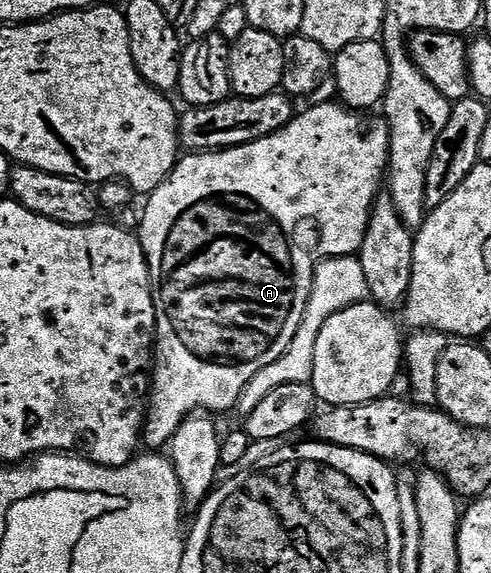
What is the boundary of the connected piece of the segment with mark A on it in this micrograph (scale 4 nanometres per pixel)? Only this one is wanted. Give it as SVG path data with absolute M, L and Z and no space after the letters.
M337 101L309 107L302 115L301 112L294 114L293 119L285 127L263 136L262 139L239 144L237 147L227 147L225 150L202 150L200 153L189 153L178 158L173 172L155 190L148 192L146 199L149 200L145 203L145 212L139 215L139 238L149 266L149 284L153 290L157 334L151 390L143 428L143 443L144 446L149 446L146 448L164 448L189 415L197 412L232 412L247 381L251 381L251 377L255 377L259 369L271 365L271 361L279 361L287 345L291 345L291 337L295 337L295 329L299 329L299 321L303 321L303 313L311 297L313 271L317 264L323 259L334 259L344 255L356 256L360 252L369 224L369 215L382 190L389 165L389 127L385 124L384 118L368 119L369 117L365 113L350 111Z

